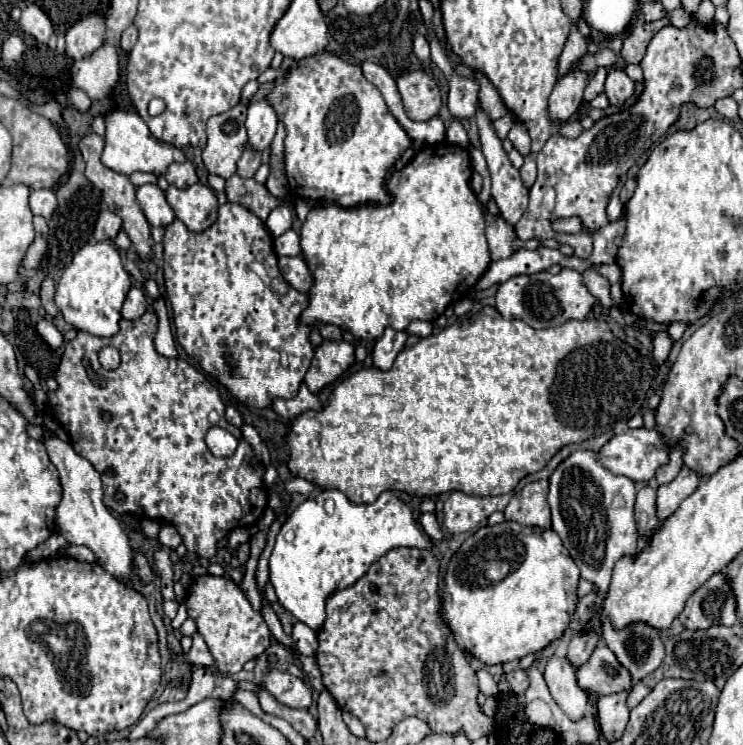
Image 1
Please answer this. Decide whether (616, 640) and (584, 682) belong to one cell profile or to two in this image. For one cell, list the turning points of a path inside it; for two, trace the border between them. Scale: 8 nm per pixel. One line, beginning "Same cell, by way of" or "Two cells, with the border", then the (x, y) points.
Two cells, with the border (601, 640), (615, 653), (618, 661), (629, 670), (632, 676), (632, 685)

